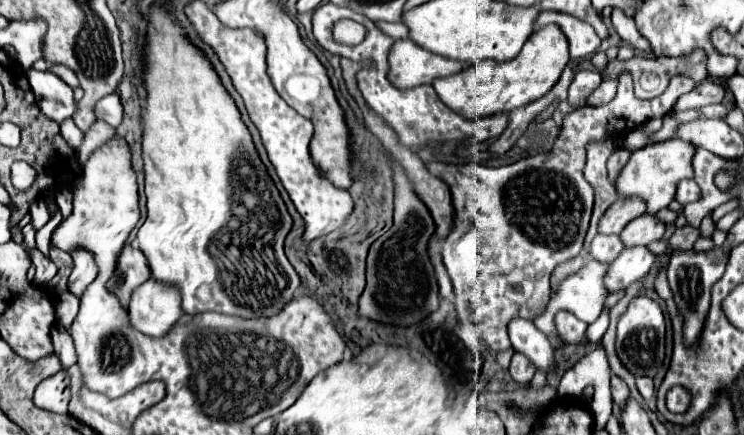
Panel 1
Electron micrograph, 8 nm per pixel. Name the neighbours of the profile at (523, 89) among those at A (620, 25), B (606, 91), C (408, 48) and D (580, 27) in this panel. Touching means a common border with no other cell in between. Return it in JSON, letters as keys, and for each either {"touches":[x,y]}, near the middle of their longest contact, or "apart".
{"A":"apart","B":"apart","C":{"touches":[449,75]},"D":{"touches":[563,34]}}

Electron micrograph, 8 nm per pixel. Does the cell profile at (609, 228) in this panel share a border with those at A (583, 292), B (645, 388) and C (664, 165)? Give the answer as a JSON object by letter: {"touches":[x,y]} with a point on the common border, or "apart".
{"A":"apart","B":"apart","C":{"touches":[637,198]}}

